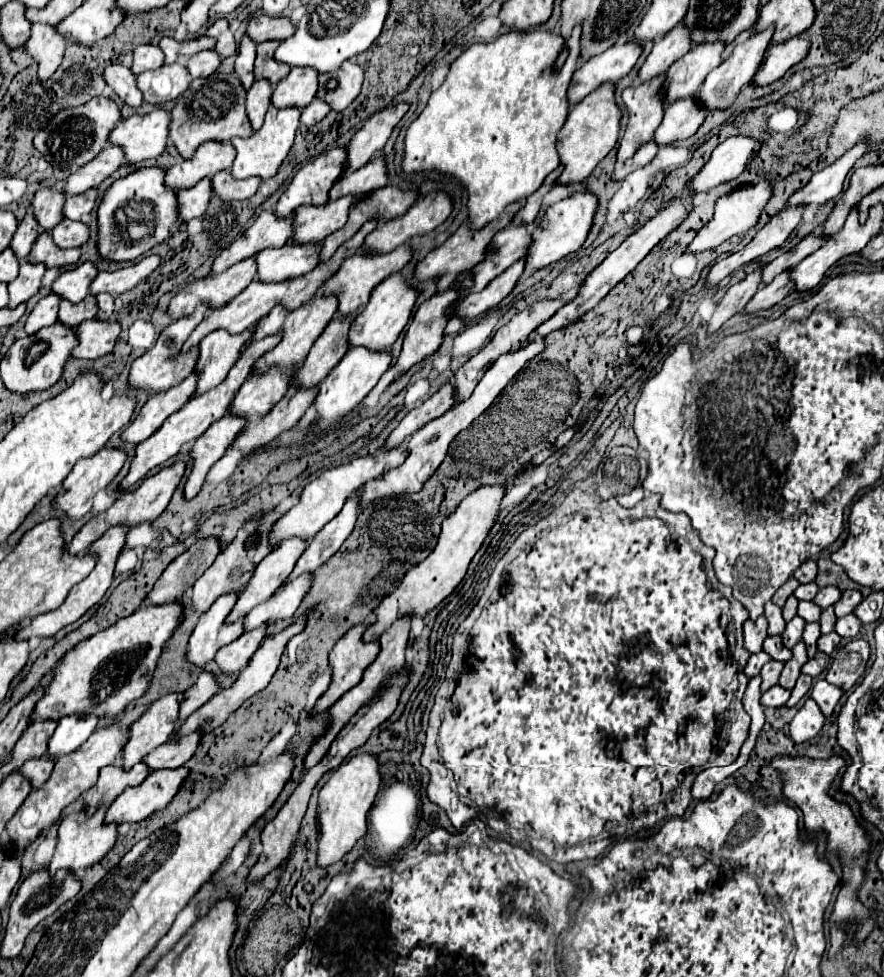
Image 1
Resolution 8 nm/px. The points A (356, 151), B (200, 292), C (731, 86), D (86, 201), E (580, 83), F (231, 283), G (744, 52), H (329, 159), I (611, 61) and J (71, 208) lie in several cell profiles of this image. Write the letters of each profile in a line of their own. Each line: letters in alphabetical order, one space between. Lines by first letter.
A
B F
C G
D J
E I
H

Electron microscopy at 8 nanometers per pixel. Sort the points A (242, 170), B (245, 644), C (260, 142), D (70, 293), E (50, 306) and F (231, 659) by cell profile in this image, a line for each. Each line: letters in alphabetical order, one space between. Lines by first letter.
A C
B F
D
E

